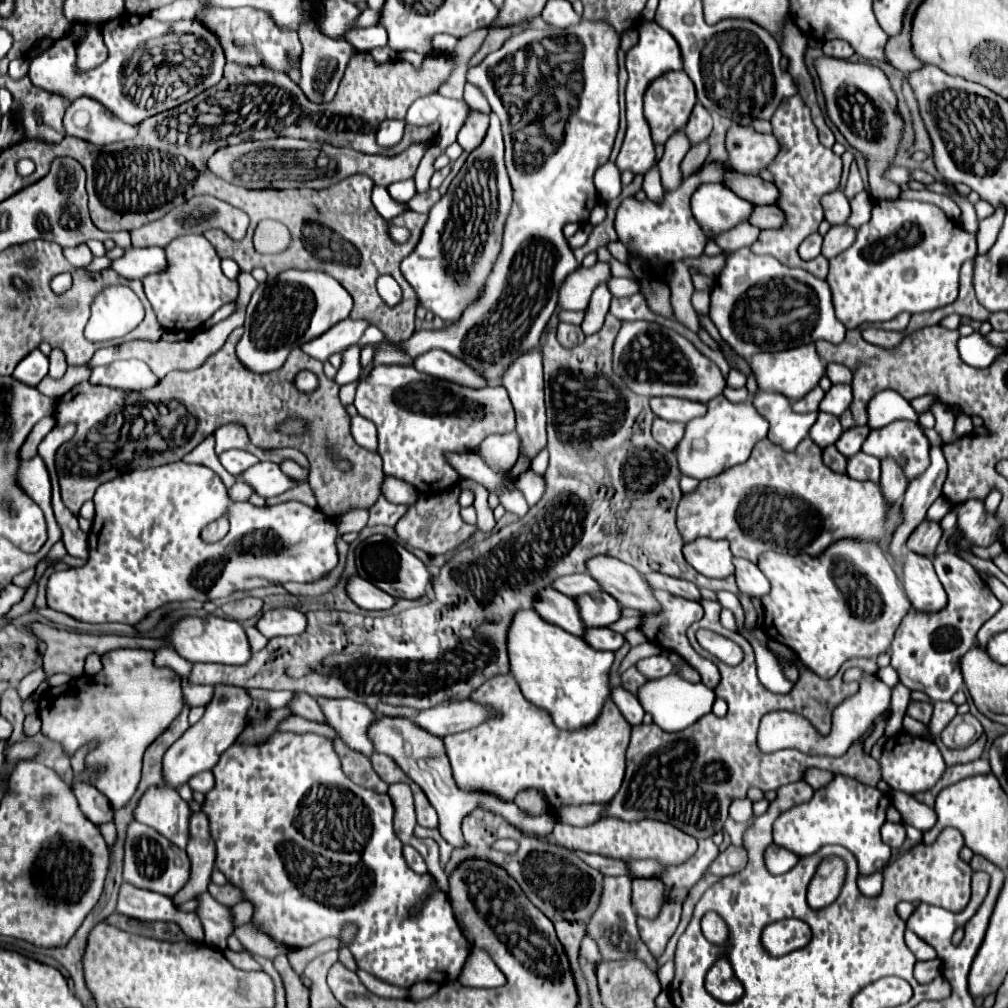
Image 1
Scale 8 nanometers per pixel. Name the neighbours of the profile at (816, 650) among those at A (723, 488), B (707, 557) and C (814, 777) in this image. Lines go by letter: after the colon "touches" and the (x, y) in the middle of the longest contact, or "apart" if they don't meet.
A: touches (824, 548)
B: apart
C: apart

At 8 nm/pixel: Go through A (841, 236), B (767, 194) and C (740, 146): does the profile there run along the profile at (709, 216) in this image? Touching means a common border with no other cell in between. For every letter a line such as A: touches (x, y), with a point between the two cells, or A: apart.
A: apart
B: touches (737, 194)
C: apart

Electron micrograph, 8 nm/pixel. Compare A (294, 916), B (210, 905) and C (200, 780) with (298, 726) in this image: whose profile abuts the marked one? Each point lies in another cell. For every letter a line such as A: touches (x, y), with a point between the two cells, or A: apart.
A: touches (308, 732)
B: apart
C: apart

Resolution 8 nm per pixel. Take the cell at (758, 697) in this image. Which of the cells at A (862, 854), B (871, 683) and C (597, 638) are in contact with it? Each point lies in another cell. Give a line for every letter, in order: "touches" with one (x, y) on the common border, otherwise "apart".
A: touches (855, 779)
B: touches (811, 722)
C: apart

